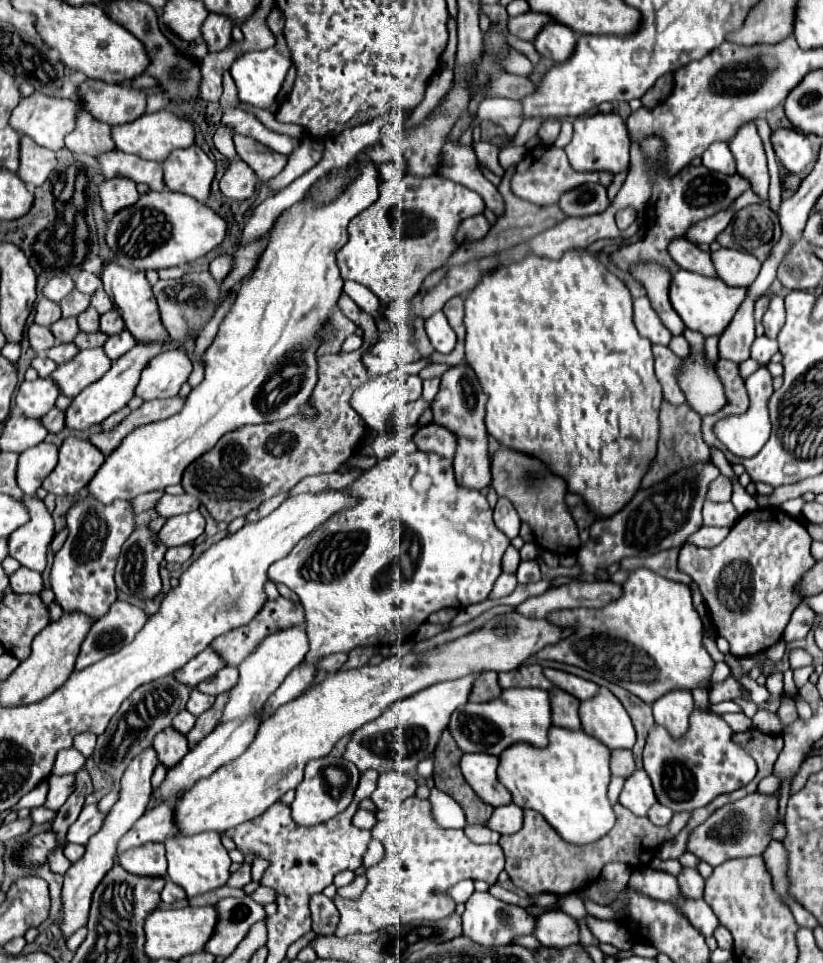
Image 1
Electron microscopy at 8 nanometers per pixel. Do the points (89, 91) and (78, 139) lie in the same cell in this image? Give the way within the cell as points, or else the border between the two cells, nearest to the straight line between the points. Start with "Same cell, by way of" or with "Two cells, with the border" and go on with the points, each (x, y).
Two cells, with the border (80, 103), (86, 108), (86, 111), (89, 111), (96, 119), (99, 119), (101, 122), (107, 123), (108, 125), (112, 126)

